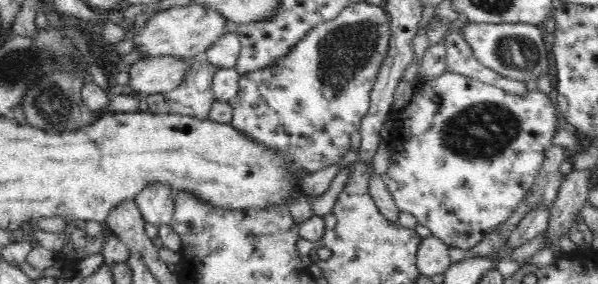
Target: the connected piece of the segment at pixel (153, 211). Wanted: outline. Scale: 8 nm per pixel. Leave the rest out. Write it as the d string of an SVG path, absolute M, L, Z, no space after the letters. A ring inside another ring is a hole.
M152 185L139 192L134 201L144 221L157 227L169 225L174 213L175 192L165 185Z

